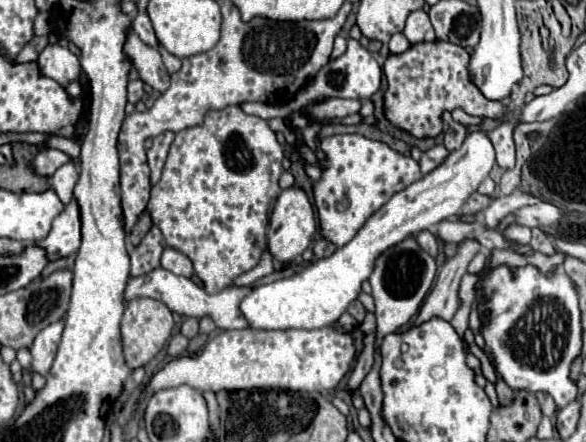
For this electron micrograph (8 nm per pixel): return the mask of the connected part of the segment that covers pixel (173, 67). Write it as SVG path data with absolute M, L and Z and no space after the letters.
M160 47L160 53L162 53L162 59L164 59L164 65L166 65L166 69L168 69L168 73L176 73L178 69L180 69L180 65L182 65L182 61L176 57L176 55L172 55L172 53L168 53L164 47Z

